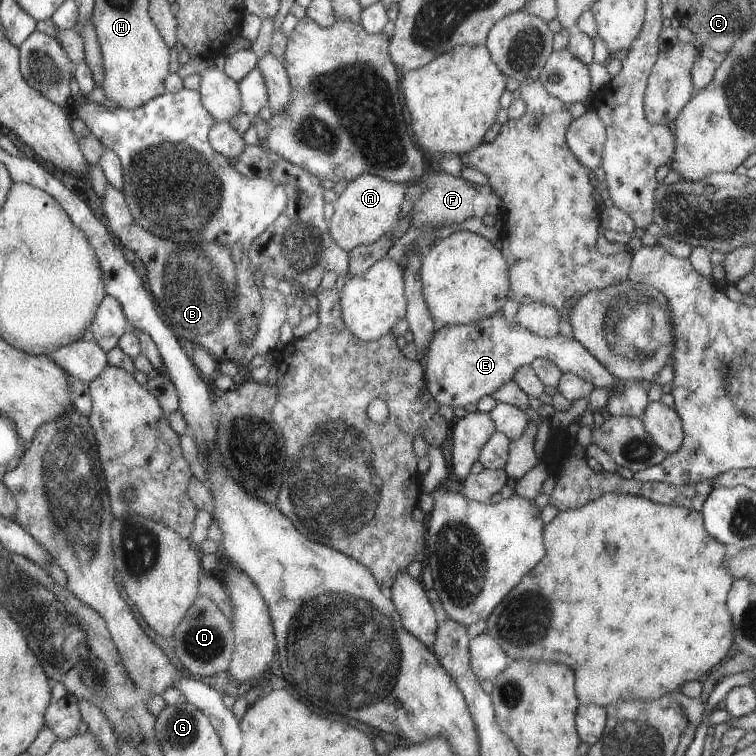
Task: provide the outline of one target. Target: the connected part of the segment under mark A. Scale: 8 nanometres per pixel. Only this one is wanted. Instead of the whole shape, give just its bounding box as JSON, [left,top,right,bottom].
[328,173,406,252]

